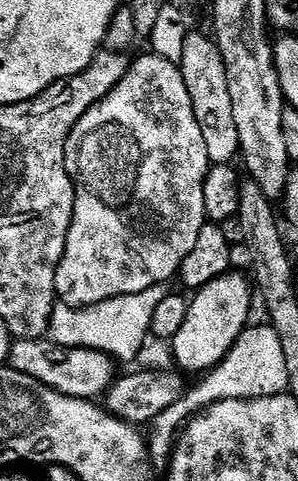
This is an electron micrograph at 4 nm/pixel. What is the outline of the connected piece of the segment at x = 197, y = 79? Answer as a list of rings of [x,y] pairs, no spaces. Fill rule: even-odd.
[[[195,31],[188,32],[179,68],[189,90],[190,103],[193,105],[198,128],[201,129],[202,140],[205,141],[208,162],[214,166],[232,164],[239,155],[239,138],[237,125],[233,120],[233,107],[228,93],[228,82],[225,81],[223,60],[217,46],[208,36],[206,38]]]

